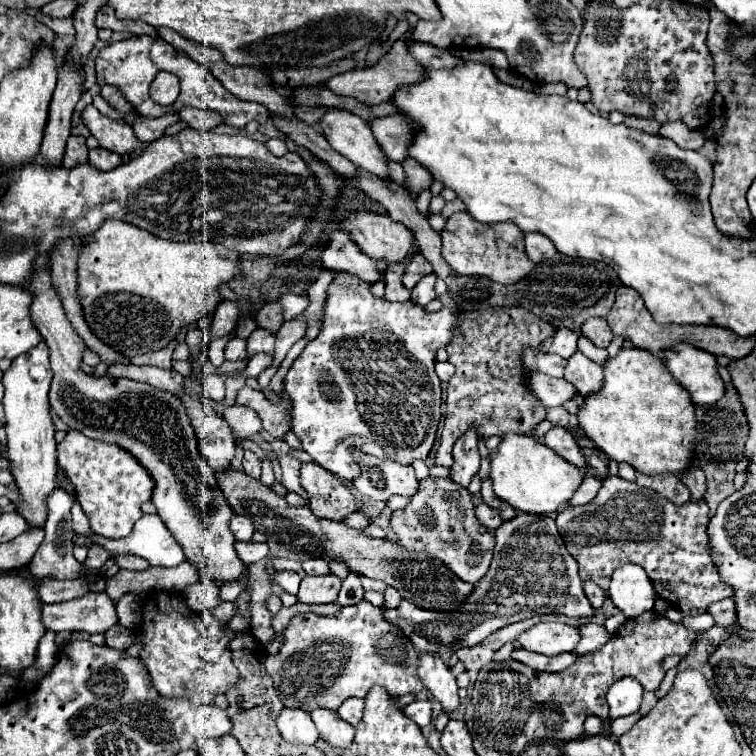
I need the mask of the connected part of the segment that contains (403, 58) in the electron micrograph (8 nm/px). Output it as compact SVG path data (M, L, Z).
M395 41L391 51L379 59L379 63L371 69L361 69L361 71L347 71L347 73L339 73L335 77L331 77L327 81L327 87L337 93L337 95L349 95L349 97L355 97L359 99L361 103L365 105L379 105L379 103L385 103L393 91L397 91L399 85L405 85L405 83L413 83L413 81L419 81L423 77L423 71L421 67L409 57L407 49L405 49L405 43L403 41Z

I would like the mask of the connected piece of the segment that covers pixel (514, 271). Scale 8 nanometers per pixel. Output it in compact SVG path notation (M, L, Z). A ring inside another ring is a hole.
M453 213L441 231L443 259L451 265L457 275L485 275L497 283L509 285L519 281L533 269L533 261L525 253L523 231L517 225L501 225L501 239L491 225L481 225L469 217L469 213Z

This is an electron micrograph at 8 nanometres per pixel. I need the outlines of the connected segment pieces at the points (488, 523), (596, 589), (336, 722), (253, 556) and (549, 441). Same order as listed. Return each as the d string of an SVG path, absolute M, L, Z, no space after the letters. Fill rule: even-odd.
M485 503L477 505L475 513L477 513L477 519L481 521L481 525L485 525L487 529L493 529L493 531L495 531L495 529L497 529L497 527L503 523L501 515L497 513L497 509L493 509L493 507L485 505Z
M585 581L585 583L583 583L583 589L585 589L585 595L587 595L587 599L589 599L589 603L591 603L593 607L601 607L601 605L603 605L605 593L601 591L601 587L599 587L597 583Z
M315 709L311 711L313 723L321 733L321 739L327 741L335 749L347 749L353 743L355 727L347 721L341 721L341 717L335 711L329 709Z
M245 541L245 543L235 543L235 551L239 555L239 559L249 565L249 563L255 563L255 561L261 561L267 557L269 549L265 543L255 543L255 541Z
M553 427L545 433L543 443L553 449L557 455L573 461L579 469L585 469L585 457L579 451L579 445L575 443L573 435L565 427Z

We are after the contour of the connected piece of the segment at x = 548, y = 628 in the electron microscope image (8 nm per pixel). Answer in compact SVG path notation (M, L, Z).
M543 621L531 627L529 631L519 635L519 645L527 651L557 655L565 651L573 651L581 639L579 627L559 623L559 621Z

